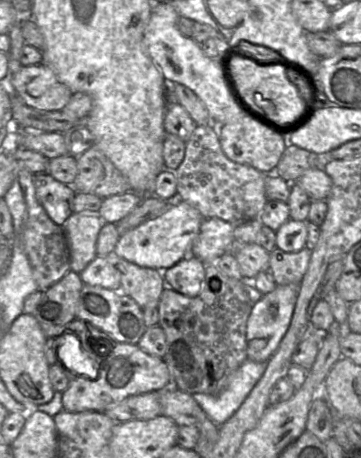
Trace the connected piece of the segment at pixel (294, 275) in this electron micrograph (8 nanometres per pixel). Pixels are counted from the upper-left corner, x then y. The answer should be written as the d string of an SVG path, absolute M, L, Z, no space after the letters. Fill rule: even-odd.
M304 247L295 253L275 248L270 252L269 270L277 285L300 285L310 262L311 250Z

